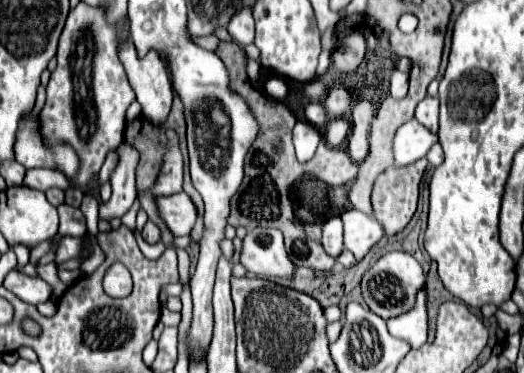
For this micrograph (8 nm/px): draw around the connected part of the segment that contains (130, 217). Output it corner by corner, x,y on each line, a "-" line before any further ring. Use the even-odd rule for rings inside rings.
136,198
129,211
121,218
121,222
126,225
130,230
136,229
136,216
141,209
139,199

